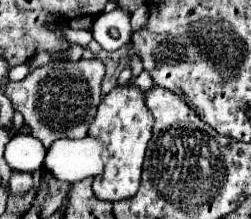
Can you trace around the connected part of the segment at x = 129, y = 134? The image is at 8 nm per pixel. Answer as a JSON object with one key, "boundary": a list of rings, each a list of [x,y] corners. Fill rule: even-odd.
{"boundary":[[[131,84],[117,86],[113,92],[109,92],[101,100],[97,108],[97,116],[89,126],[89,136],[101,138],[109,150],[105,172],[93,180],[93,194],[99,200],[105,200],[105,202],[129,200],[139,190],[141,166],[143,166],[147,142],[151,140],[151,124],[153,124],[153,116],[145,106],[143,96],[145,92],[141,92],[137,86],[131,86]]]}

